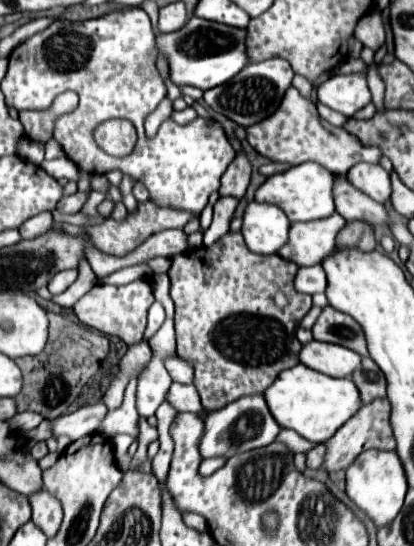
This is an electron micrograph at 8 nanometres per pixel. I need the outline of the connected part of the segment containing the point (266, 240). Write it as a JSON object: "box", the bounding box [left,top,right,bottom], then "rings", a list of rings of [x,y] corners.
{"box":[242,203,290,253],"rings":[[[248,203],[242,215],[242,237],[254,253],[276,253],[288,241],[290,221],[284,211],[274,205]]]}

